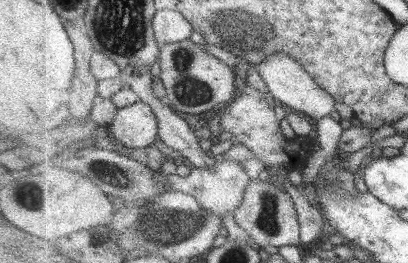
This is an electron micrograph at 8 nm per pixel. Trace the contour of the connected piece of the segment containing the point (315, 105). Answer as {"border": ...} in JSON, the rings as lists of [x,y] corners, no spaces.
{"border":[[[279,52],[273,54],[269,58],[265,58],[259,66],[257,66],[262,80],[268,86],[270,94],[281,103],[291,107],[294,110],[302,112],[313,121],[318,121],[325,116],[329,116],[331,112],[335,112],[337,101],[334,96],[331,96],[324,88],[321,88],[309,73],[305,70],[304,65],[295,58]]]}

